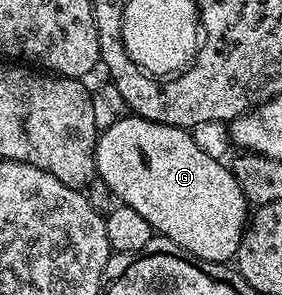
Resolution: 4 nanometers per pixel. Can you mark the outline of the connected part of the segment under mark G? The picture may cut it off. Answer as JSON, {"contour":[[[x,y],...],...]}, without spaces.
{"contour":[[[128,114],[118,117],[111,126],[98,133],[95,142],[95,170],[98,179],[103,180],[105,186],[111,191],[112,197],[114,197],[118,203],[128,204],[133,210],[137,210],[137,214],[141,214],[141,218],[145,218],[145,222],[149,222],[149,226],[158,233],[158,235],[164,236],[167,240],[177,242],[177,246],[189,250],[189,254],[193,254],[202,260],[208,260],[214,264],[231,262],[238,257],[239,243],[243,237],[243,229],[246,228],[249,223],[249,205],[245,194],[241,194],[241,186],[237,186],[237,178],[231,173],[230,167],[228,167],[226,163],[222,164],[217,157],[210,156],[191,136],[194,135],[192,135],[188,129],[158,124],[152,120],[146,120],[143,116]]]}

